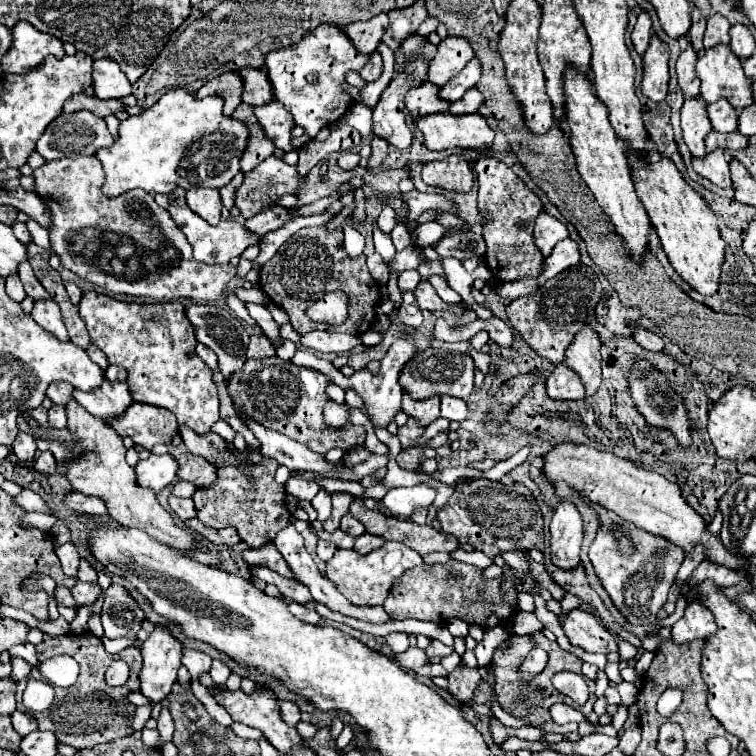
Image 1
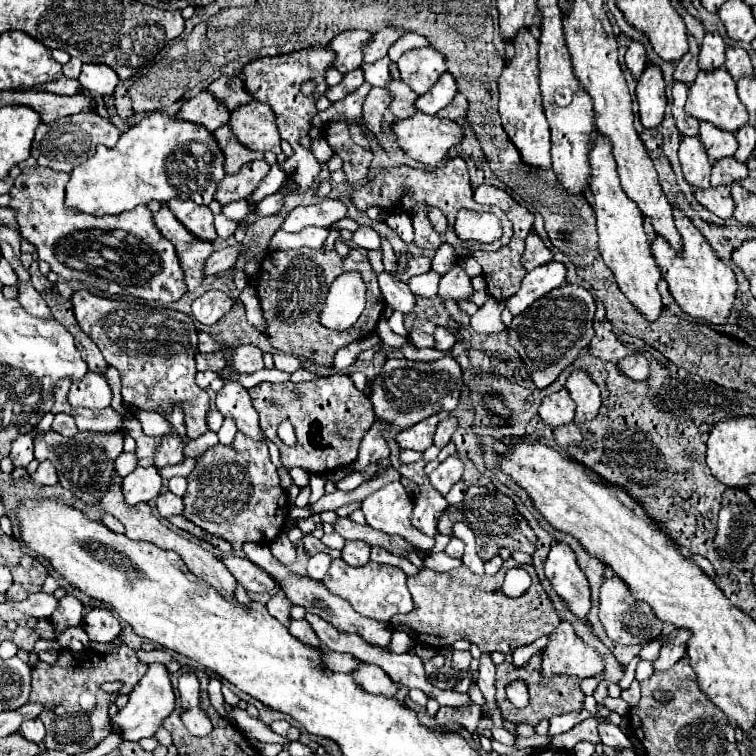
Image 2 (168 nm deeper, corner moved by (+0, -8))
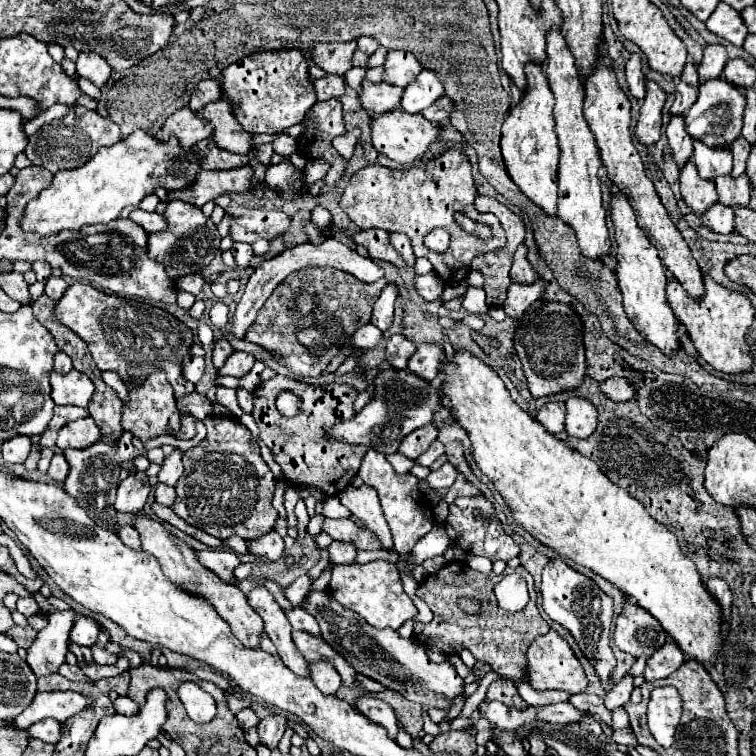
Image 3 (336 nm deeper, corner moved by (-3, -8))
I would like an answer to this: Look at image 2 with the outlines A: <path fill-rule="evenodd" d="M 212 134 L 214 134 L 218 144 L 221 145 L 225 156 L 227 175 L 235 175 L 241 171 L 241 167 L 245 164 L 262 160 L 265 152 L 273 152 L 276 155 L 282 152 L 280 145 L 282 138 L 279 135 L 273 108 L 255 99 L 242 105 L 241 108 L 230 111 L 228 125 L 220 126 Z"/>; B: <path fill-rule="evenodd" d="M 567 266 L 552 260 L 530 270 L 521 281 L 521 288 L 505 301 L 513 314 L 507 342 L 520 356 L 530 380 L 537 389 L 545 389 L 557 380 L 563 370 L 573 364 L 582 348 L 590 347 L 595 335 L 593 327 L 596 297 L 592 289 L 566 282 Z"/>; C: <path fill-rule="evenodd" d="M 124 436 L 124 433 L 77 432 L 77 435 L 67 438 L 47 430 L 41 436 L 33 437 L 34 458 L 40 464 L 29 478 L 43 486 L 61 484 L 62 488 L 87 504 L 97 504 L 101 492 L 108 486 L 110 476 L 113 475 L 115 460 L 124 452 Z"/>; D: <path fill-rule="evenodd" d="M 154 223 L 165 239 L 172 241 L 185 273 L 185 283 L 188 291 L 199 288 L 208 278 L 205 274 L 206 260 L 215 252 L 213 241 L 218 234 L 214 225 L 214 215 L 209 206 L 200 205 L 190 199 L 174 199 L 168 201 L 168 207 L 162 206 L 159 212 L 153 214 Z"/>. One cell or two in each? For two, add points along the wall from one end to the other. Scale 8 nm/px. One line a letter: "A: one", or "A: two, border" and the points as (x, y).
A: two, border (228, 124), (229, 129), (239, 142), (262, 153)
B: two, border (565, 282), (538, 297), (528, 307), (513, 317)
C: two, border (40, 463), (46, 459), (54, 466), (58, 482)
D: two, border (168, 206), (172, 213), (195, 235), (212, 241)

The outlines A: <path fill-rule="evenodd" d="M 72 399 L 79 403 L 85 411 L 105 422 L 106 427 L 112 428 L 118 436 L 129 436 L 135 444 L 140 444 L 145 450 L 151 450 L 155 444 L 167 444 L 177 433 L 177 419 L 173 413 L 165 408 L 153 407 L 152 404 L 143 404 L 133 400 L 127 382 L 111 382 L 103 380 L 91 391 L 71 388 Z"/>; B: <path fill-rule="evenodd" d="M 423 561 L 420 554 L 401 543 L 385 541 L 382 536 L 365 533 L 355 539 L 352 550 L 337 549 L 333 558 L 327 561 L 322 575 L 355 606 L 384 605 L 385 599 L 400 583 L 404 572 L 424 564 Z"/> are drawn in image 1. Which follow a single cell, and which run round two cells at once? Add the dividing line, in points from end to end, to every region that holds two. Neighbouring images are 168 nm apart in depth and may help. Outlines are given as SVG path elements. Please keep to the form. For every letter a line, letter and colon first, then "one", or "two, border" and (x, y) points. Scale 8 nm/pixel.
A: two, border (133, 400), (118, 415), (110, 416), (104, 421)
B: two, border (386, 541), (366, 554), (352, 550)

